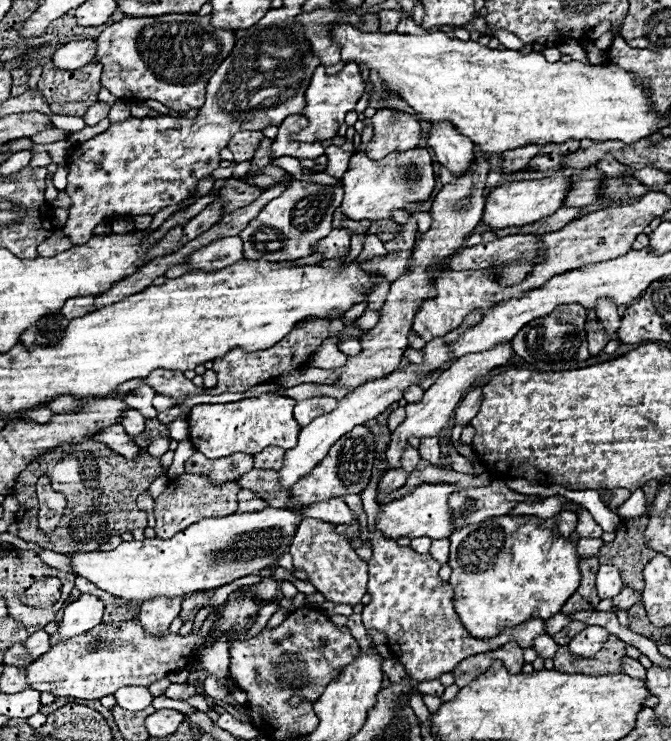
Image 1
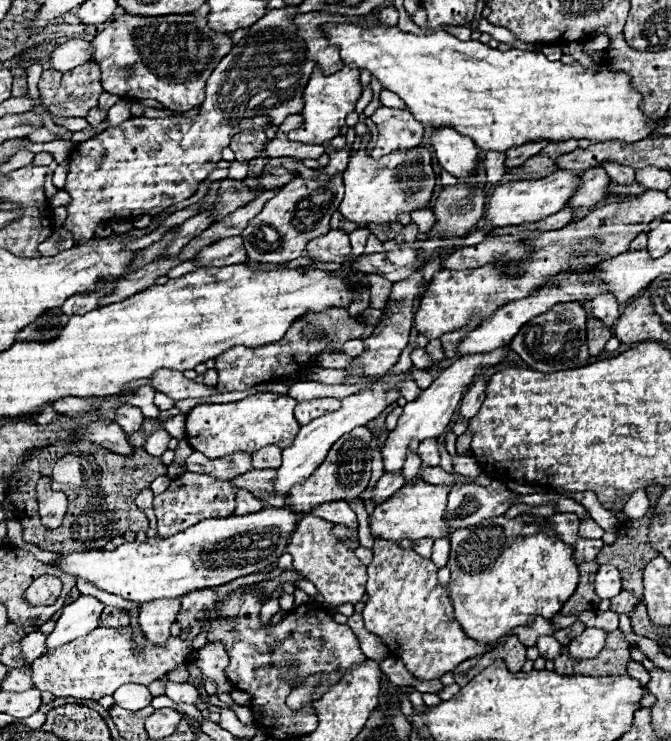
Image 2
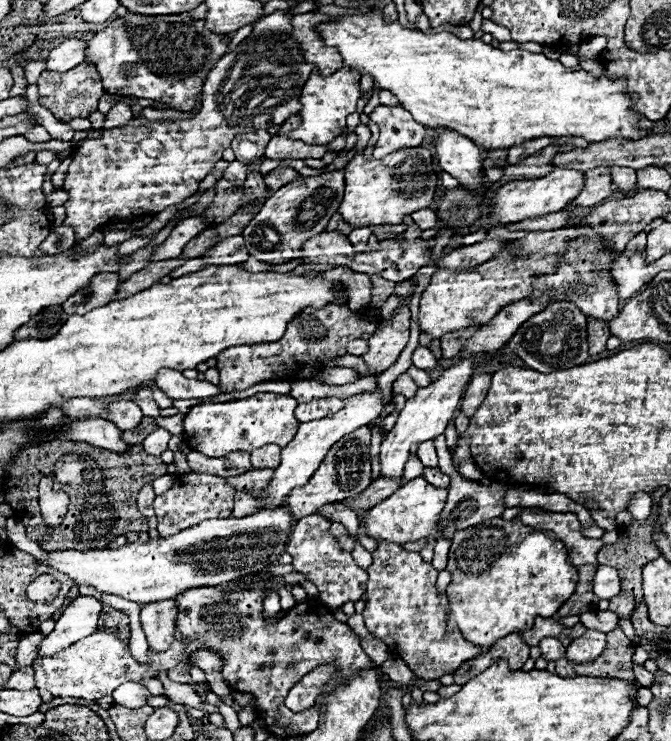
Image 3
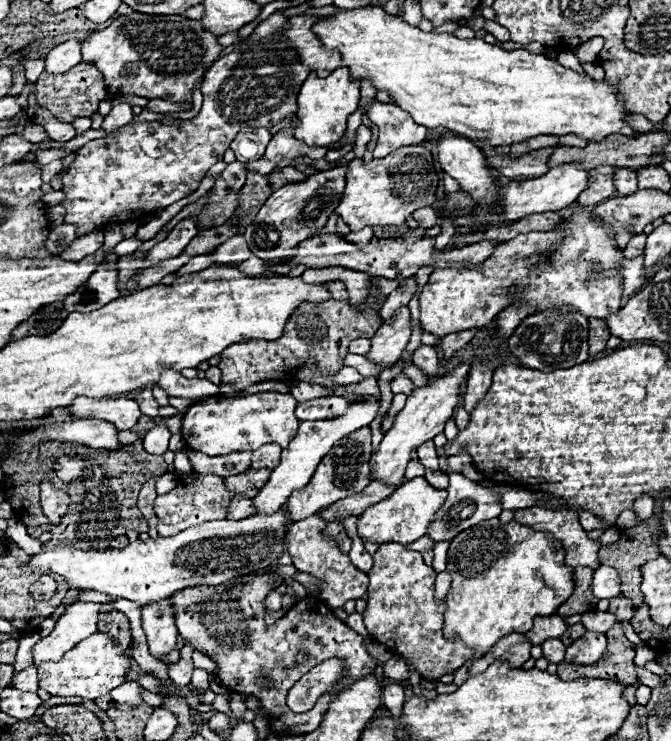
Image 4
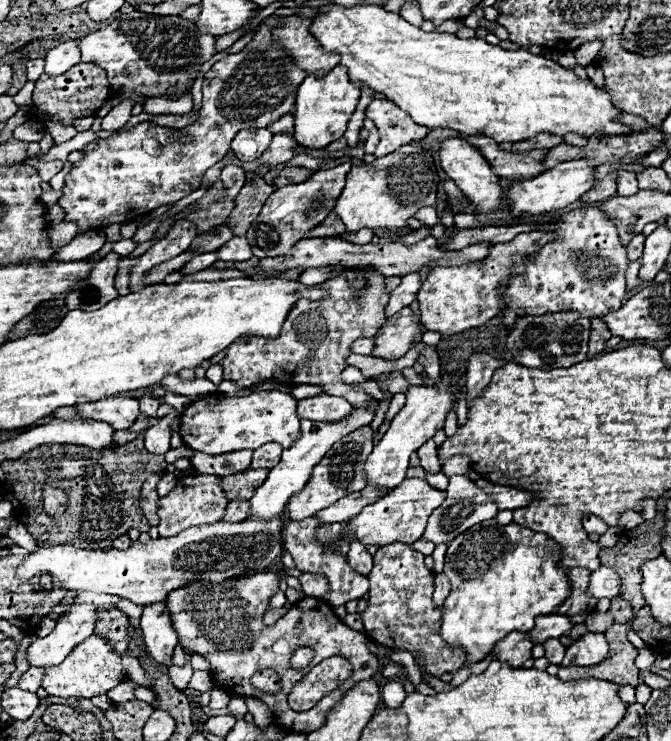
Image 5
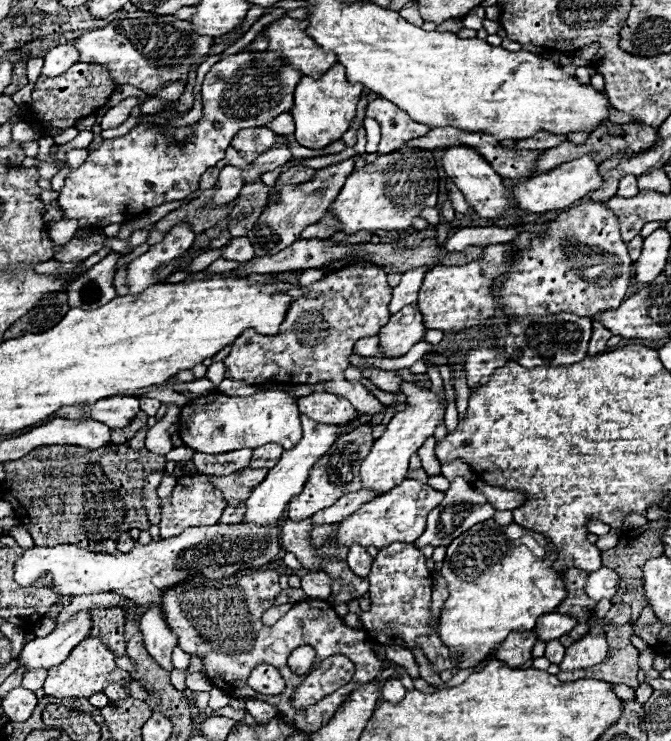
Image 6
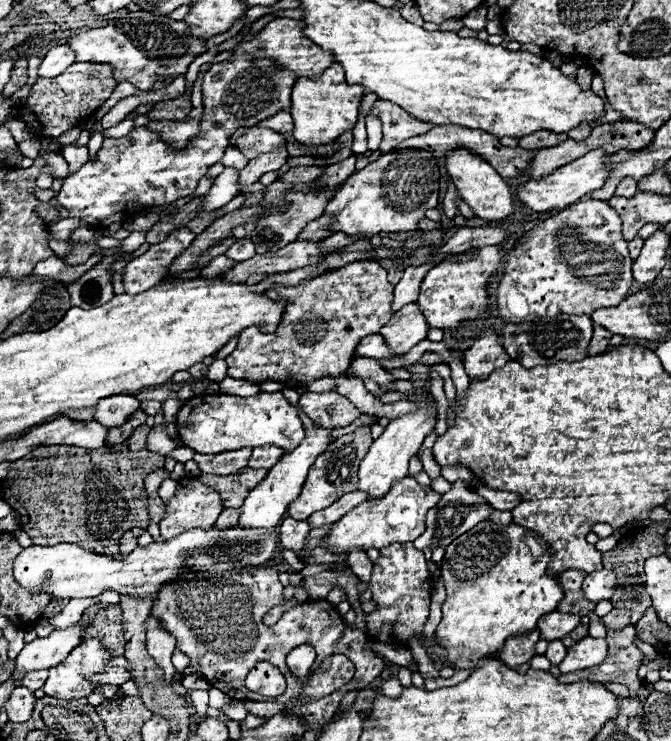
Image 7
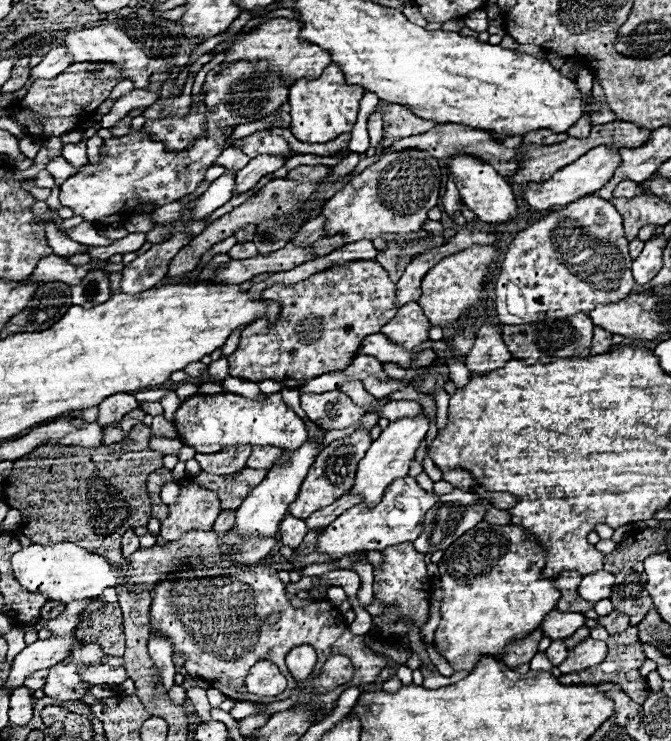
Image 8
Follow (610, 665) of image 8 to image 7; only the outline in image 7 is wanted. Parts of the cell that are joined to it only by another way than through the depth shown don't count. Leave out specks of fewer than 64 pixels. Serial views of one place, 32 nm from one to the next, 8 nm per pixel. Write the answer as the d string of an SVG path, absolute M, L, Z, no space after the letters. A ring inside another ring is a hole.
M632 624L620 628L620 630L608 630L608 656L602 664L578 670L578 672L568 672L560 674L560 682L578 682L578 680L592 680L592 682L618 682L630 688L632 698L636 698L642 682L638 678L638 668L642 660L642 652L634 644L636 630Z

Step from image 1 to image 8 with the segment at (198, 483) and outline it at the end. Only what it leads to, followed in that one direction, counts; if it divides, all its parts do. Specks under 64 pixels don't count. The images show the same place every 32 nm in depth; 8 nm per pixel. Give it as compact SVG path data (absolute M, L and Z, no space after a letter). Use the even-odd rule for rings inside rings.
M180 482L180 496L168 506L168 518L160 524L164 540L178 540L190 530L208 530L220 514L220 500L216 492L194 482Z

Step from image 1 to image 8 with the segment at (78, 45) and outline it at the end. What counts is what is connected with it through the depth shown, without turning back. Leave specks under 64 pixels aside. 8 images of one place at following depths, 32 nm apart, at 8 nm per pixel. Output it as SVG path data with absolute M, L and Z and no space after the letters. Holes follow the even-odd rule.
M64 46L52 48L52 50L42 58L42 62L34 68L34 76L32 76L32 78L34 78L34 80L38 80L38 78L50 80L50 78L62 74L70 64L72 64L72 60L70 60L70 54L66 52Z

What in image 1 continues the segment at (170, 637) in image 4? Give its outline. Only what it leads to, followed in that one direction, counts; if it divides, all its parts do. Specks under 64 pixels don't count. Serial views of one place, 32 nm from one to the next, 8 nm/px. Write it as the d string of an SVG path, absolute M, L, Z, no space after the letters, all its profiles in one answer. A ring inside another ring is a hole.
M162 596L162 600L146 600L146 604L142 604L140 608L142 610L138 614L138 620L148 632L166 632L172 620L180 614L182 598L176 596L174 600L166 600Z

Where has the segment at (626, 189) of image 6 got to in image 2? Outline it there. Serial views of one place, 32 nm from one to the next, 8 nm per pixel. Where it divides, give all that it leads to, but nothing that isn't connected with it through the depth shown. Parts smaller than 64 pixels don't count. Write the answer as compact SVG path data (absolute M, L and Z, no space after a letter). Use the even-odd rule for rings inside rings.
M606 162L606 164L600 164L606 174L616 180L618 184L632 184L634 182L634 170L632 168L626 168L626 166L620 166L620 164L614 164L614 162Z

